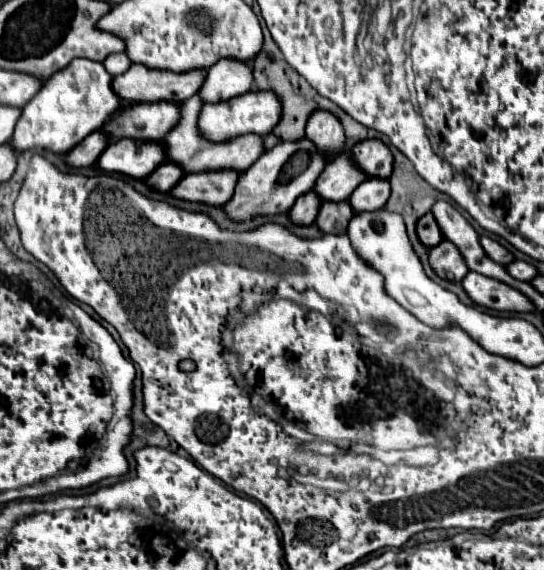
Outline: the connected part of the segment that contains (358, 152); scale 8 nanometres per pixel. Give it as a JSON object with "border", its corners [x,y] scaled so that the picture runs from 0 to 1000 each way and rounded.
{"border":[[[673,246],[658,249],[647,256],[647,274],[651,284],[680,309],[695,312],[713,312],[721,305],[724,277],[717,260],[702,246]]]}

